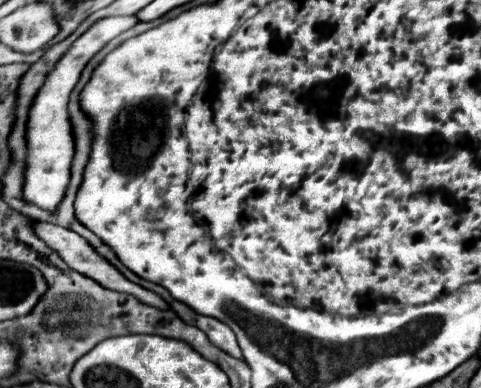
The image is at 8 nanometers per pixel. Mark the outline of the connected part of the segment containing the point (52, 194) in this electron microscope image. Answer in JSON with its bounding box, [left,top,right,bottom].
[24,16,136,210]

